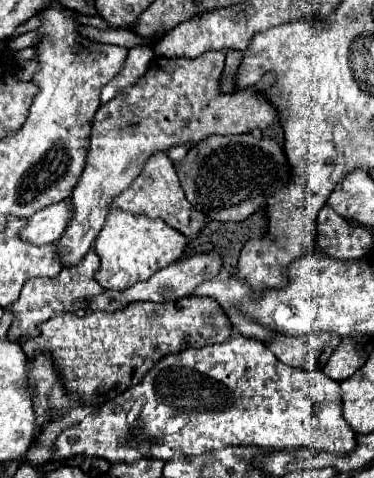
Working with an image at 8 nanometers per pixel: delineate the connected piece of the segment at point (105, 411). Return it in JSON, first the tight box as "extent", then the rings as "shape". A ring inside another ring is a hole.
{"extent":[53,336,357,462],"shape":[[[235,336],[223,344],[211,344],[199,350],[189,348],[181,354],[161,358],[155,364],[155,368],[147,372],[141,384],[129,388],[125,394],[103,404],[101,412],[95,418],[87,418],[79,426],[67,428],[67,432],[63,432],[57,438],[53,460],[67,460],[77,454],[99,456],[109,462],[133,462],[141,458],[143,454],[137,448],[133,448],[129,442],[125,442],[131,436],[125,416],[129,414],[135,400],[139,398],[145,398],[145,404],[141,406],[141,416],[136,423],[137,429],[151,438],[151,456],[161,458],[165,462],[181,454],[193,456],[193,454],[203,454],[203,452],[211,452],[211,450],[219,450],[219,448],[235,446],[235,444],[237,446],[251,444],[251,446],[263,446],[263,448],[275,448],[275,450],[309,446],[309,448],[333,452],[339,456],[349,454],[353,446],[357,446],[355,434],[343,418],[341,388],[335,380],[327,378],[321,370],[317,372],[293,370],[291,366],[279,362],[275,354],[271,354],[271,350],[259,340]],[[175,414],[183,414],[187,418],[187,424],[175,434],[167,434],[165,420],[169,420]]]}

